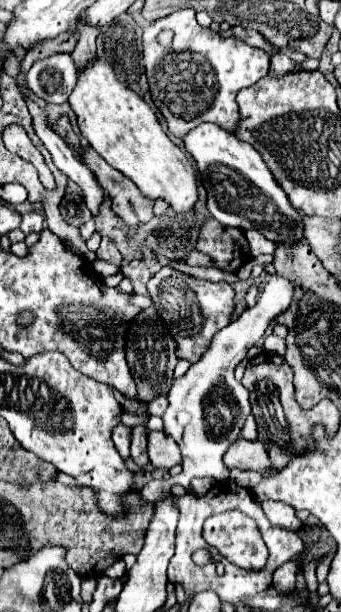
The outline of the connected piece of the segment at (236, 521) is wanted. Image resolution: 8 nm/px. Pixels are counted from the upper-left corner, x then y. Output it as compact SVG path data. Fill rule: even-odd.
M240 512L210 516L204 524L204 540L236 566L248 570L266 566L269 552L258 526Z

